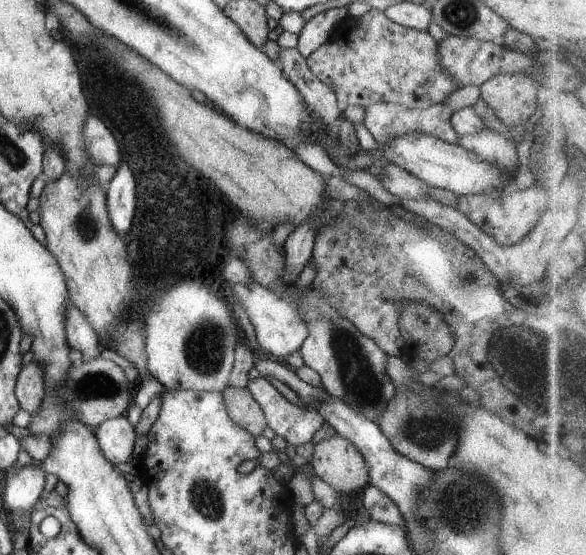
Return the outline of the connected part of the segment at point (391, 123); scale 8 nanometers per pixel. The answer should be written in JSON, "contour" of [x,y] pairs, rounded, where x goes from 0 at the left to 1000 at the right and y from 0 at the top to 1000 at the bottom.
{"contour":[[[638,184],[635,189],[623,193],[623,209],[619,225],[628,231],[640,263],[652,267],[659,263],[667,250],[679,245],[698,241],[700,238],[717,238],[727,243],[746,247],[753,252],[761,252],[761,258],[783,261],[785,243],[771,229],[768,213],[773,209],[773,200],[768,200],[754,187],[741,187],[722,198],[696,196],[689,191],[676,187],[660,187],[659,184]]]}

